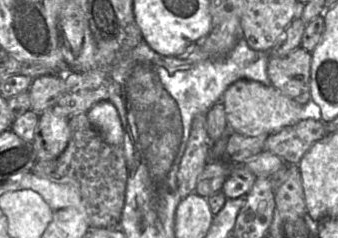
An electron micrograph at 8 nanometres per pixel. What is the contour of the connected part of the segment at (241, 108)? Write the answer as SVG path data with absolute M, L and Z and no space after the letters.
M241 79L224 92L221 102L225 108L227 123L232 132L245 136L275 134L285 127L305 119L304 106L285 96L272 86Z

